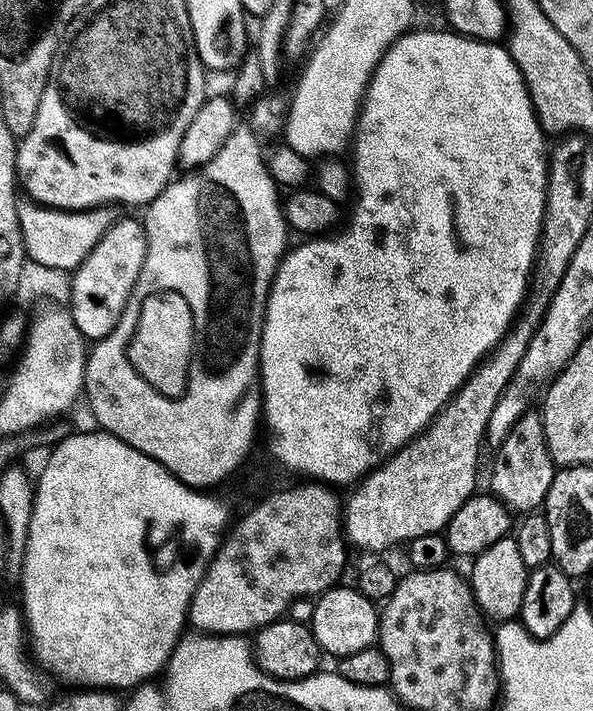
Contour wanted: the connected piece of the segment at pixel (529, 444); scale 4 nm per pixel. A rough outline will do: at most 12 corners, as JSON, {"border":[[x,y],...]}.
{"border":[[525,412],[498,446],[491,495],[539,509],[558,471],[543,415]]}

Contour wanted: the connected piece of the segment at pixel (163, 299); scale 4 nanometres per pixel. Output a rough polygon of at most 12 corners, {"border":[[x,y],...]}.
{"border":[[186,298],[143,300],[128,360],[164,397],[187,392],[197,342]]}

